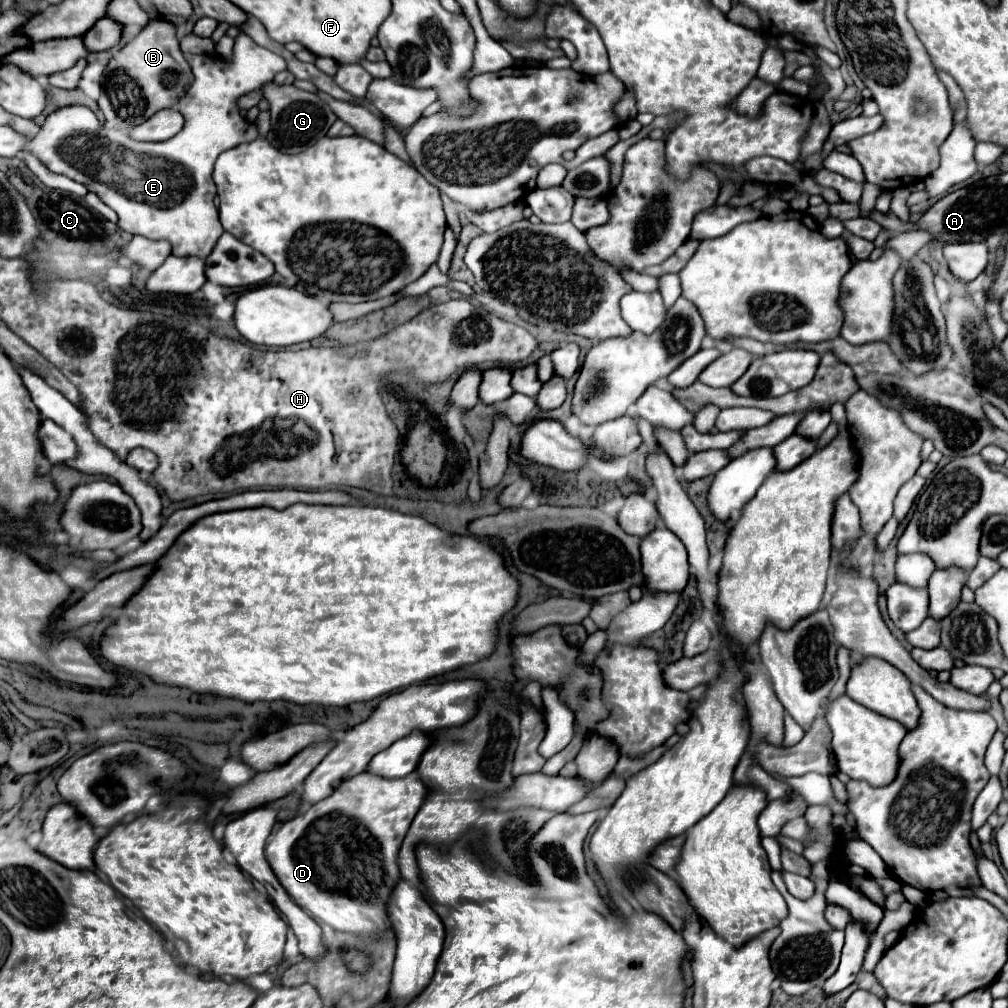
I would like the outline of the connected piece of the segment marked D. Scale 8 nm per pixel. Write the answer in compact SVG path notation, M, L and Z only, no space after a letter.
M368 772L358 774L352 780L344 780L340 788L300 814L286 820L266 846L266 860L278 876L280 884L294 898L294 902L310 916L320 918L328 926L342 932L372 934L382 932L390 924L386 920L386 900L400 878L396 856L406 836L406 828L426 798L426 786L418 780L418 774L404 778L382 778Z

